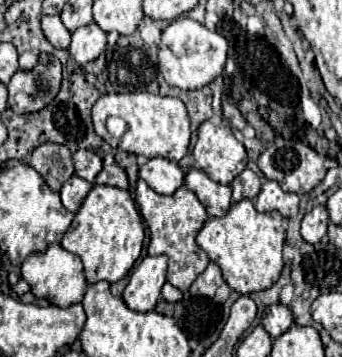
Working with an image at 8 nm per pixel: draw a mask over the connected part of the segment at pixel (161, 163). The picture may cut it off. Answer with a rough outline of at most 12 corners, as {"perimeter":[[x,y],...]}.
{"perimeter":[[151,158],[139,176],[157,194],[173,194],[183,184],[177,162]]}

